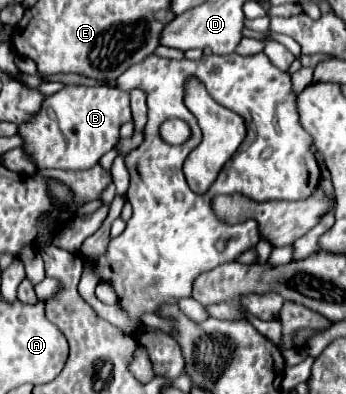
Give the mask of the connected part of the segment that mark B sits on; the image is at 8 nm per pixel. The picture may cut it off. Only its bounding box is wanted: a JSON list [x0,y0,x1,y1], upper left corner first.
[19,87,131,169]

